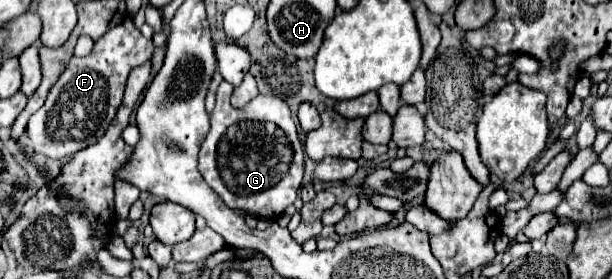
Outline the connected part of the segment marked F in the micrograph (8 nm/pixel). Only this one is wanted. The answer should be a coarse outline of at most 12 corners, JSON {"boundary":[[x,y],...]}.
{"boundary":[[133,21],[73,57],[27,123],[35,153],[97,143],[151,39]]}

